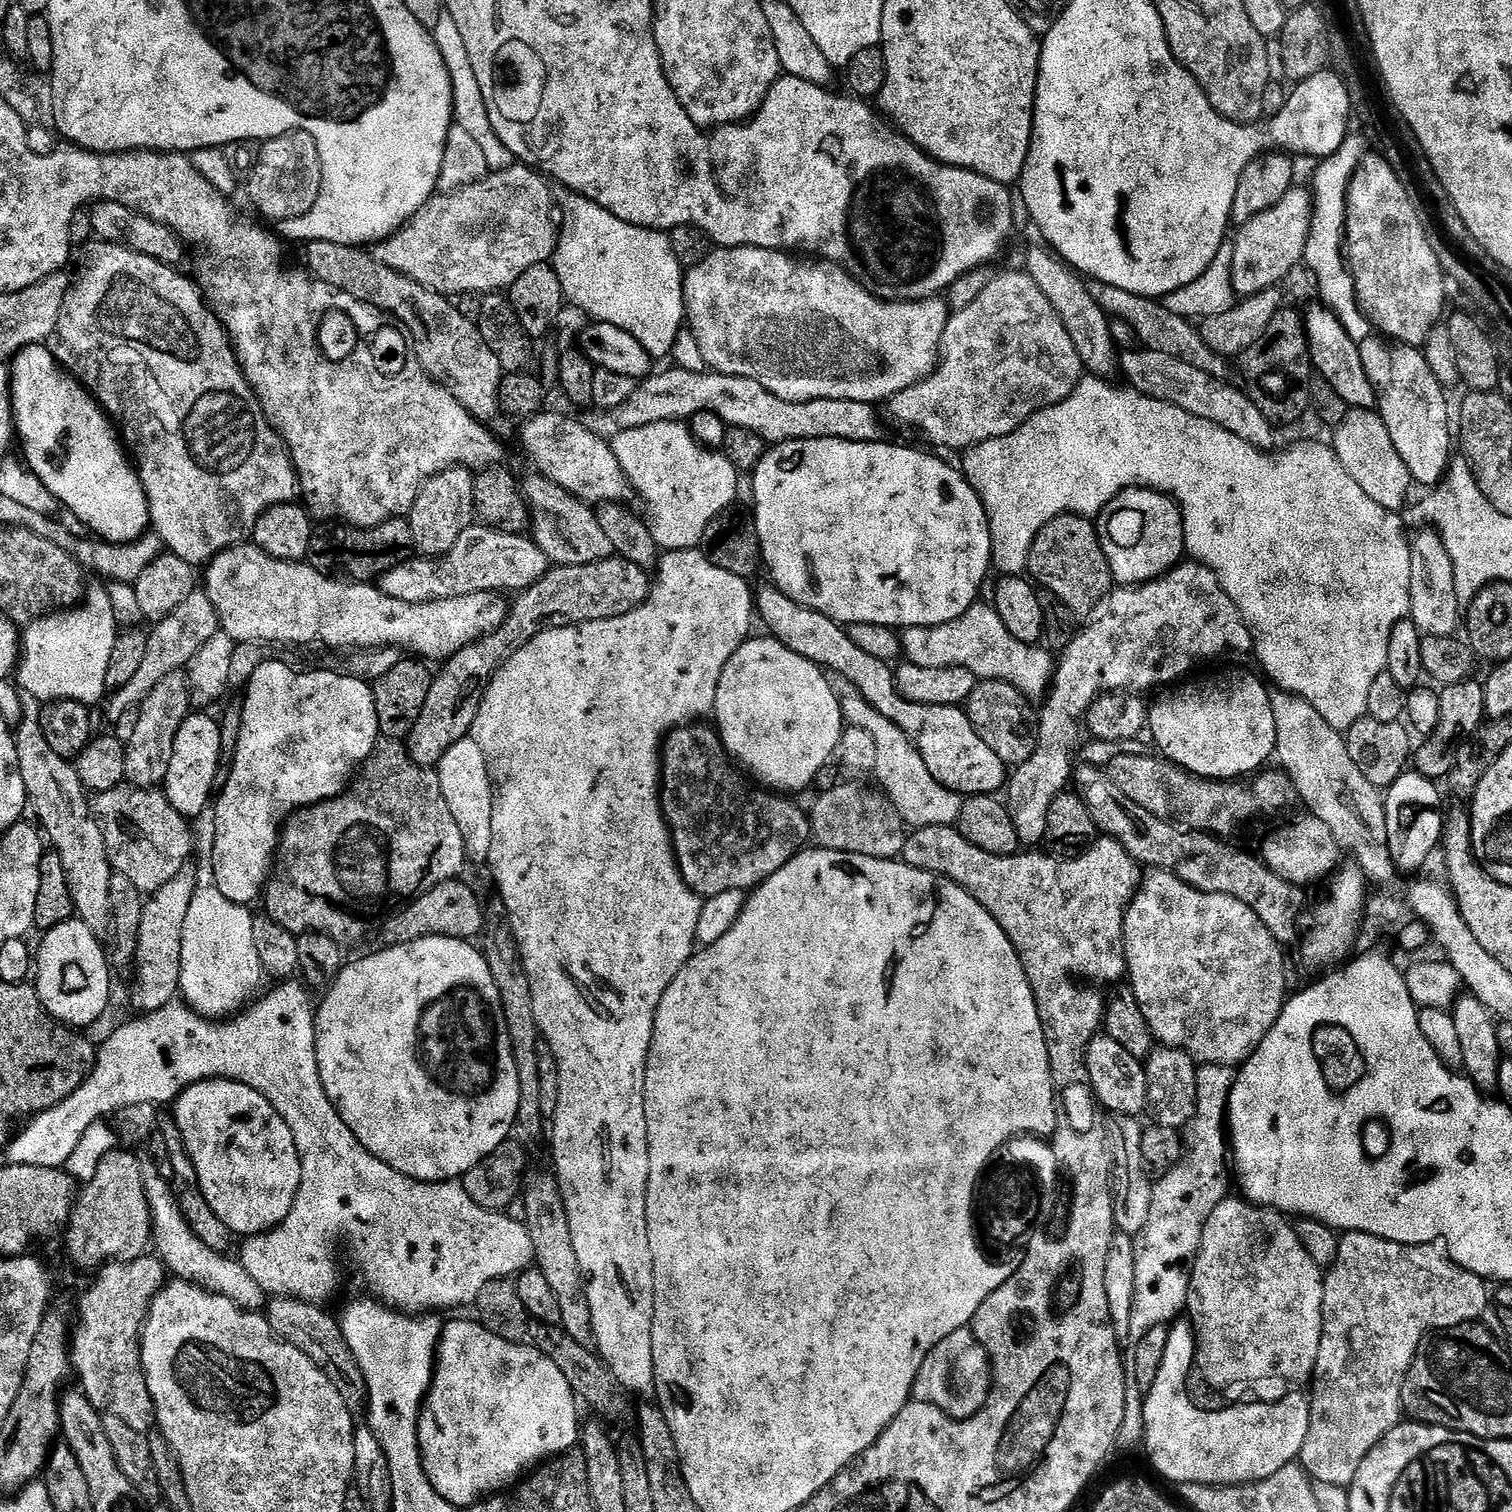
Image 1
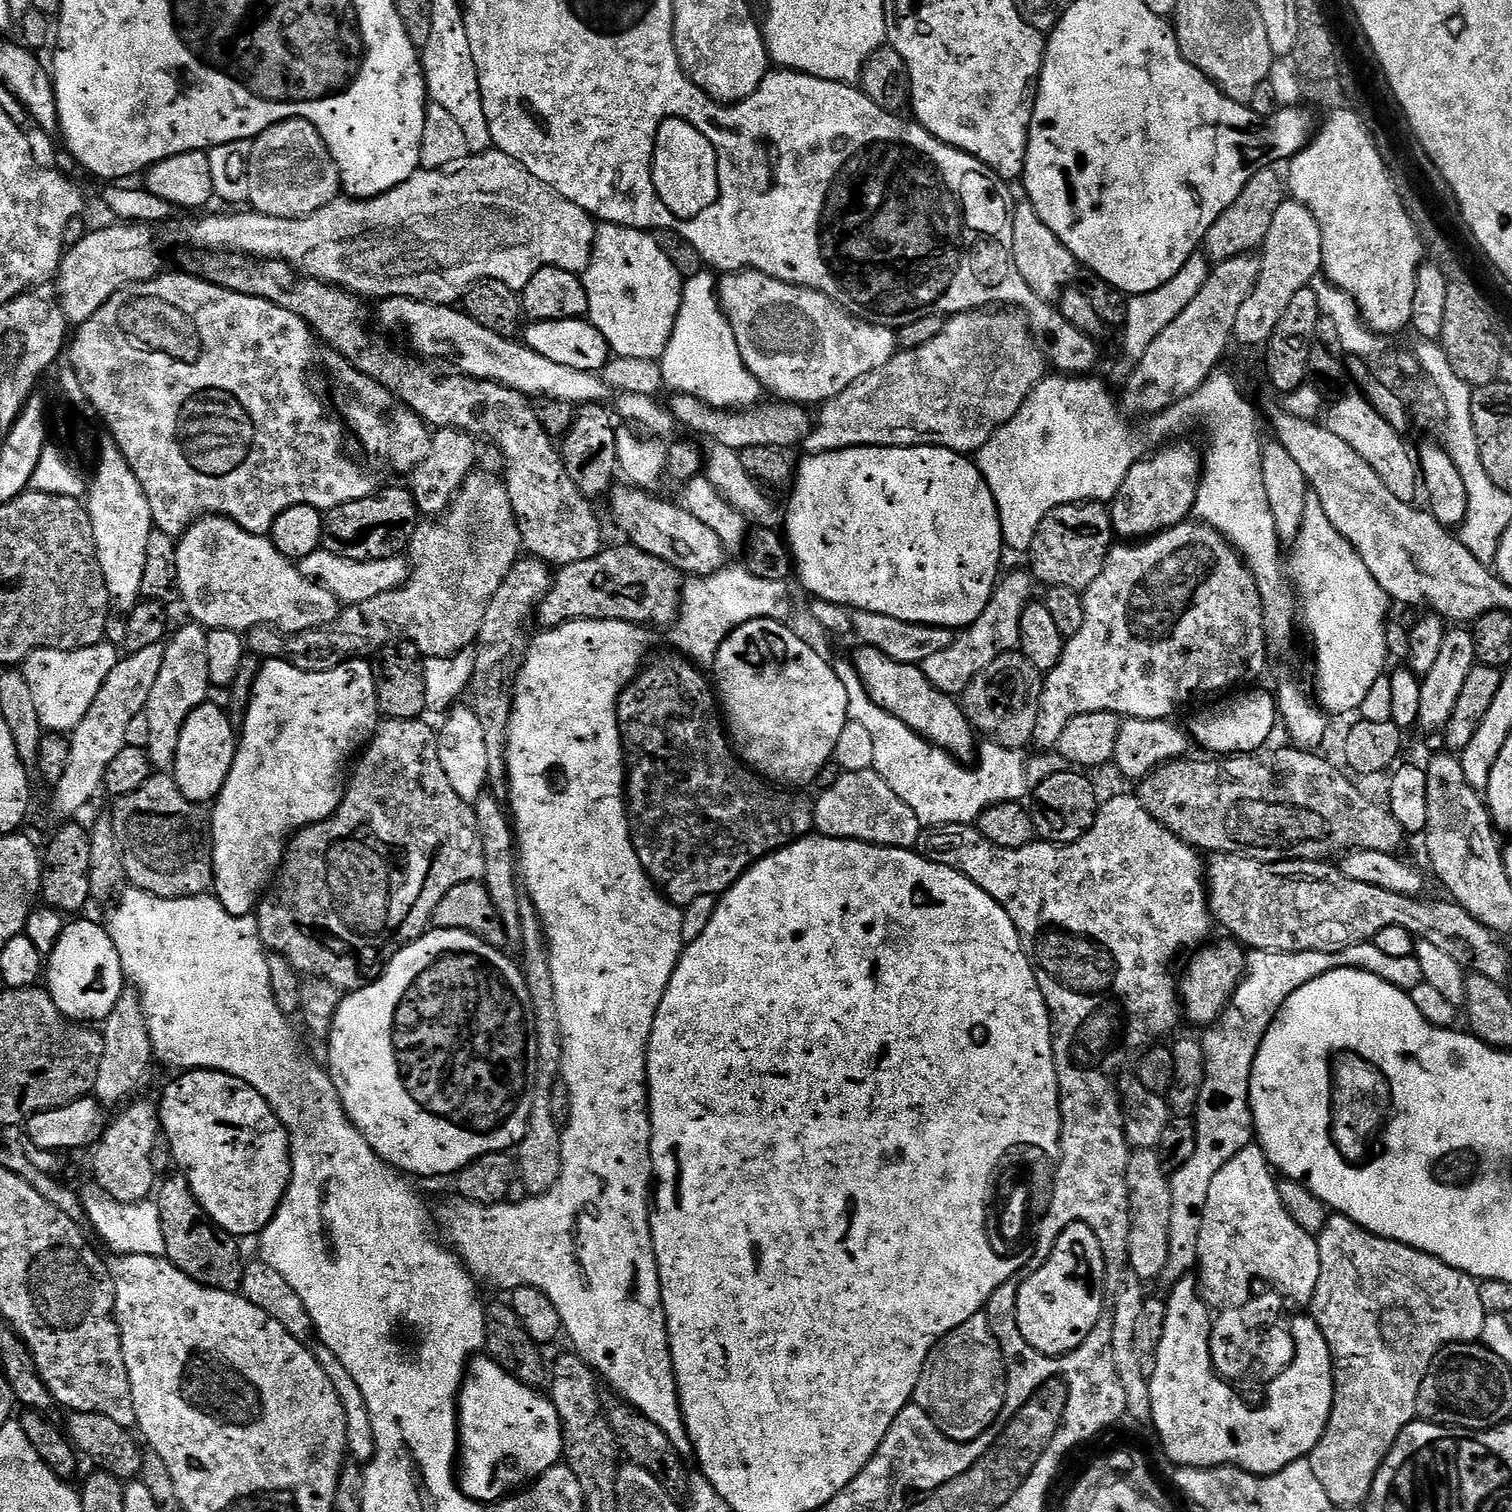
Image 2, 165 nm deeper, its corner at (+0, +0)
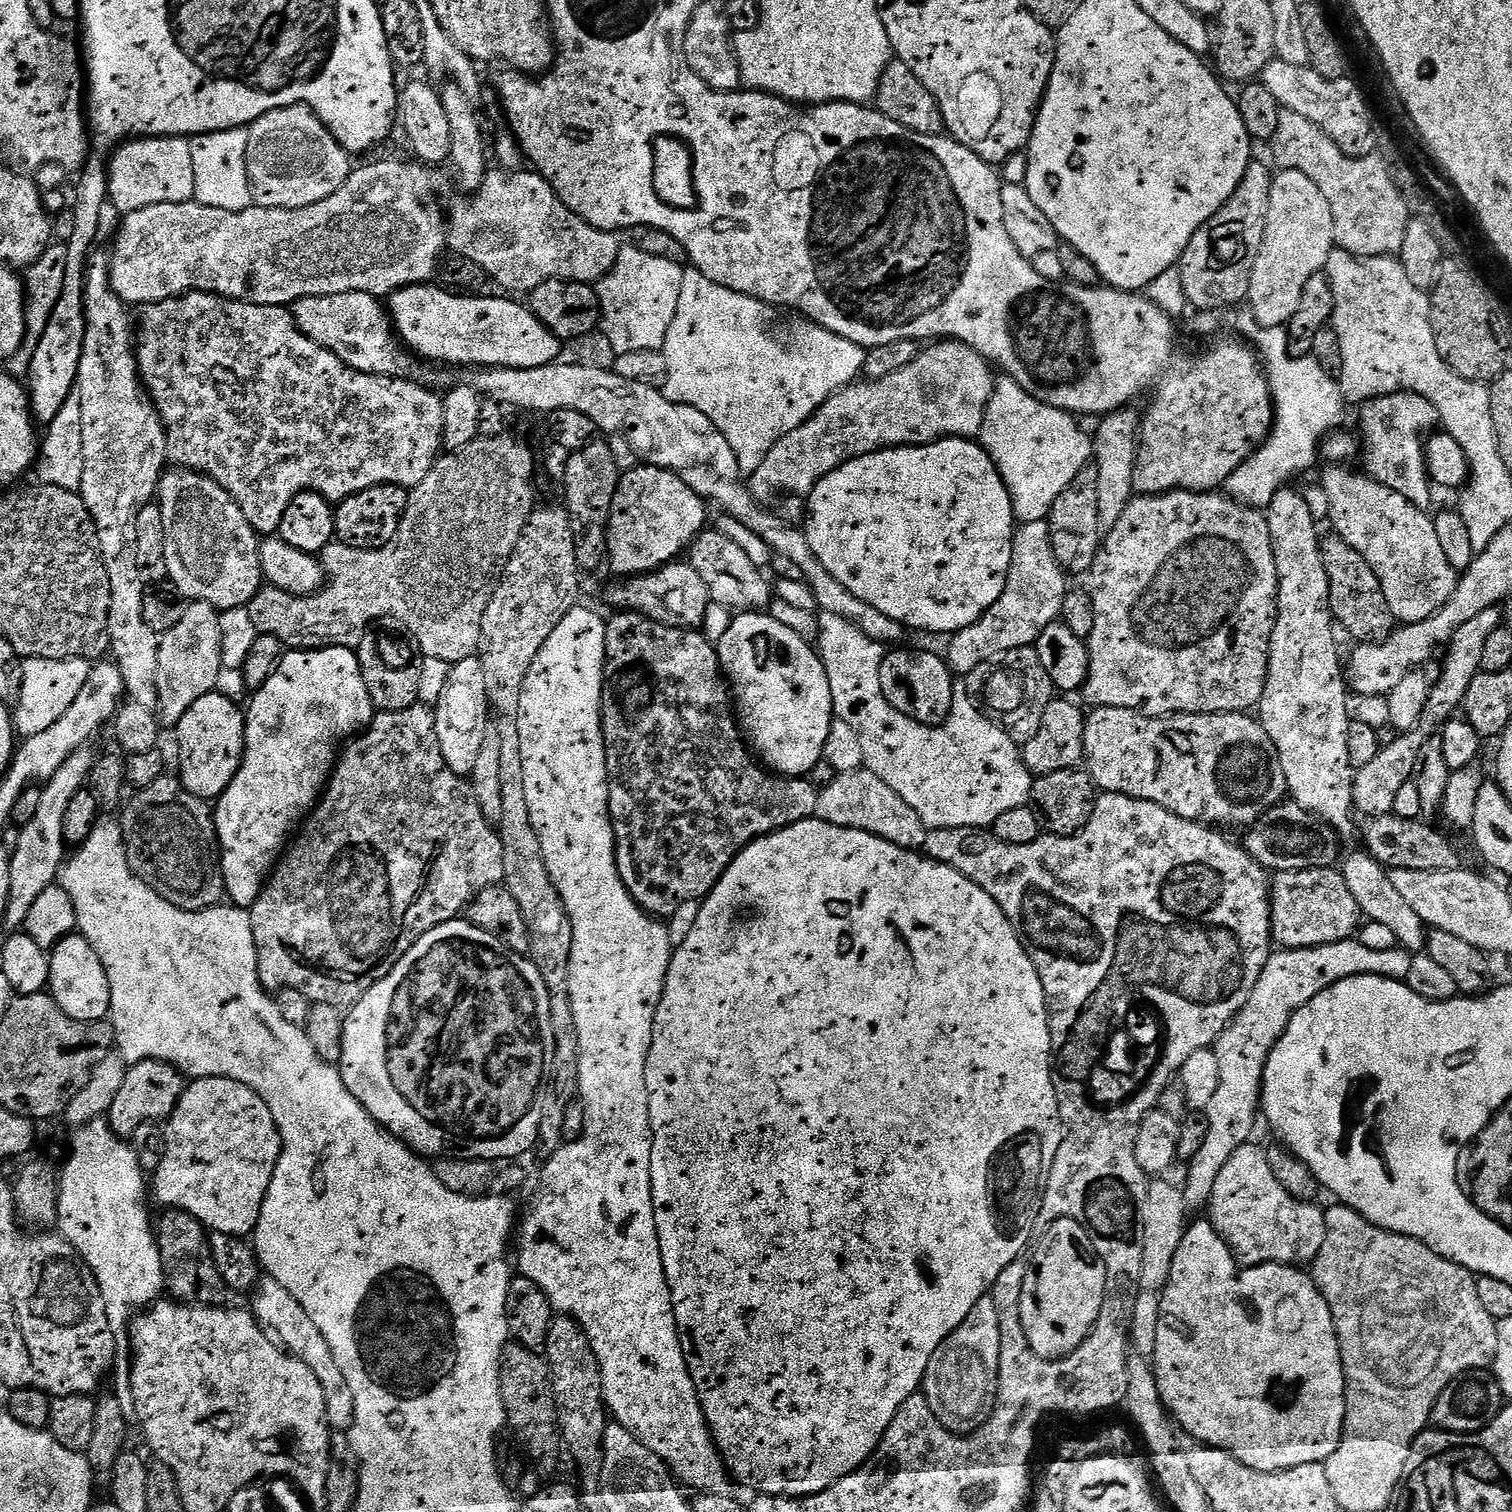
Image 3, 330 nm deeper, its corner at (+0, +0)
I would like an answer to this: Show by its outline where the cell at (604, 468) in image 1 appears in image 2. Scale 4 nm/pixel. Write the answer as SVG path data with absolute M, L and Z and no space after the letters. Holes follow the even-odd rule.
M621 485L609 491L608 502L619 530L633 547L662 559L686 576L709 576L725 565L726 553L718 534L683 505L656 498L653 493L633 485Z

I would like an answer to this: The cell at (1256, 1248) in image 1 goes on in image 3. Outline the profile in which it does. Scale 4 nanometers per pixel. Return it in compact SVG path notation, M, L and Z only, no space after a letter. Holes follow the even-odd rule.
M1249 1142L1234 1150L1230 1160L1222 1166L1208 1200L1206 1216L1245 1265L1304 1266L1315 1261L1326 1236L1325 1209L1318 1205L1294 1199L1270 1171L1267 1151L1256 1142Z

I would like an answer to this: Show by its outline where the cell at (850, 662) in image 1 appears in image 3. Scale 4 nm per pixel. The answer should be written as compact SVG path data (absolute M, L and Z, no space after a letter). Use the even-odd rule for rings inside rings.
M892 650L886 656L886 695L890 706L894 706L894 710L898 710L902 714L906 714L910 718L914 718L919 724L938 725L943 724L948 719L948 715L952 713L952 699L954 698L954 673L948 668L948 662L943 655L935 656L932 652L896 652L900 650Z

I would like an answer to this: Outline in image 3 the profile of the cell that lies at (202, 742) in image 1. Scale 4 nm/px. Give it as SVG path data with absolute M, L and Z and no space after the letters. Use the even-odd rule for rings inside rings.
M215 690L199 698L174 728L180 739L179 779L184 789L209 802L219 798L230 786L244 761L245 713L228 696Z

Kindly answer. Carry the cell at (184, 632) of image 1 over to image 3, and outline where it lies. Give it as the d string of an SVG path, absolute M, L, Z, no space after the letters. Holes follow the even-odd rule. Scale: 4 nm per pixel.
M88 750L75 752L58 770L58 774L43 785L41 806L34 816L34 820L19 829L20 837L16 840L16 852L11 853L12 858L12 899L21 910L27 910L40 894L48 887L57 883L65 863L64 844L64 819L67 807L76 794L89 783L94 756Z

